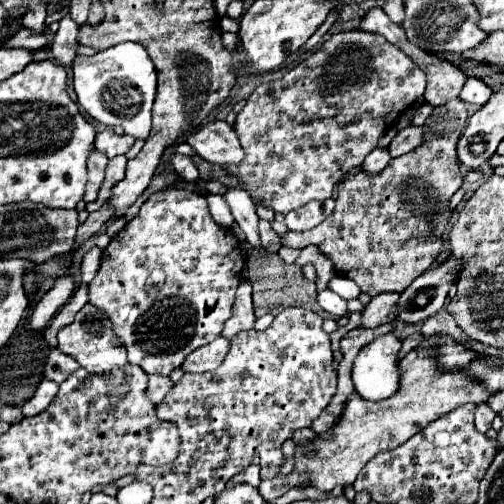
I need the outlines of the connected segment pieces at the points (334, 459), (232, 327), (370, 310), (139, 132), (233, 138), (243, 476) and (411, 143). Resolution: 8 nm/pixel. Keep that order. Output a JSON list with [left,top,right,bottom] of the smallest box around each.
[[259,351,491,503],[223,281,255,339],[363,293,399,327],[73,43,157,139],[187,121,245,165],[229,465,261,487],[387,125,423,157]]

